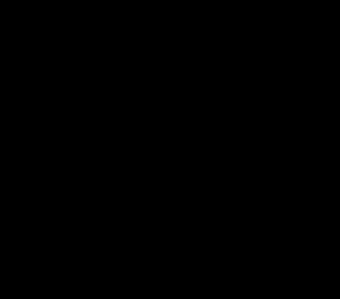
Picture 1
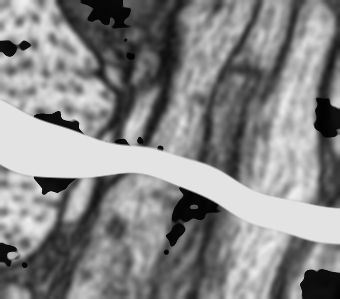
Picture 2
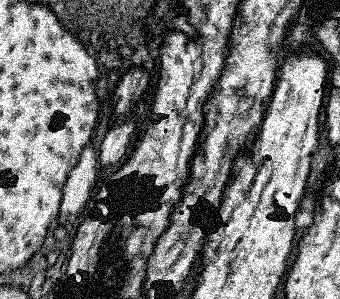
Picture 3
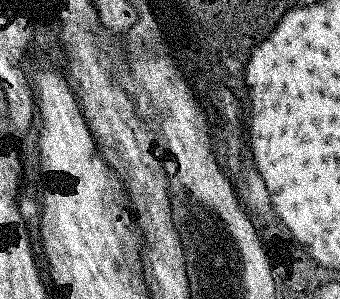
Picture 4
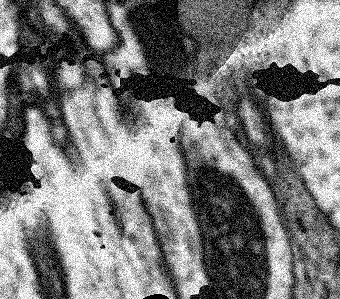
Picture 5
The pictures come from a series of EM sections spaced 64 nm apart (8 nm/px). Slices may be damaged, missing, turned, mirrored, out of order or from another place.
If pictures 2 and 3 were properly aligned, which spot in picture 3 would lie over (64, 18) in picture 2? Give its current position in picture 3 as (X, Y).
(64, 33)

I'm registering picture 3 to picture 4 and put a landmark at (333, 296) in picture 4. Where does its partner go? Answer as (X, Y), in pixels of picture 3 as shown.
(5, 298)

